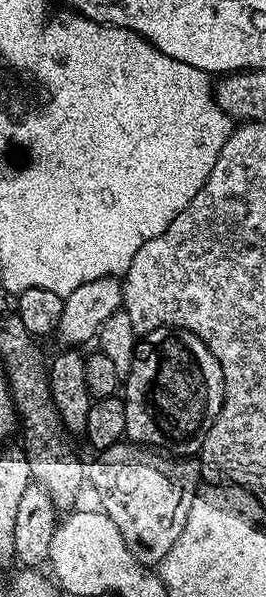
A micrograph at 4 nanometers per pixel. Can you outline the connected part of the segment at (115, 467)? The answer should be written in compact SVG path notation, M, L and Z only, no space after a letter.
M130 441L113 445L94 457L96 459L89 463L89 487L91 483L99 498L98 506L117 525L136 562L147 569L154 568L163 560L165 553L173 549L177 537L181 537L181 529L185 529L185 517L189 517L193 497L201 486L198 462L191 457L172 457Z

